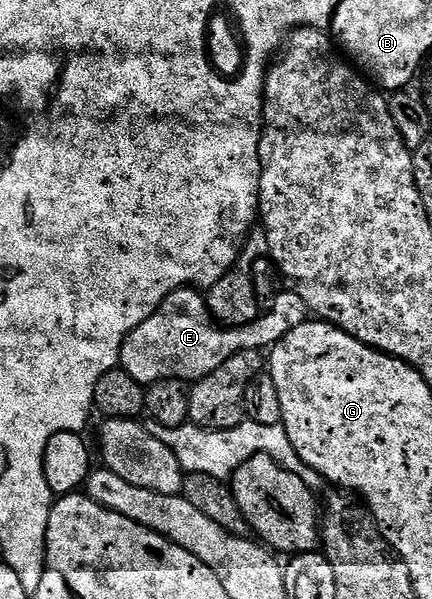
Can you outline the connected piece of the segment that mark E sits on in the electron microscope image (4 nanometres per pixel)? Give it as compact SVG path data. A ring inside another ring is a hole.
M183 287L166 301L138 329L126 337L120 350L119 366L134 381L142 384L157 383L163 379L181 379L189 385L196 380L214 373L218 365L226 365L230 357L243 351L263 352L275 347L286 333L298 329L298 325L309 322L310 312L306 301L290 289L272 303L272 308L265 310L250 325L245 327L221 327L208 311L207 298L199 290Z

